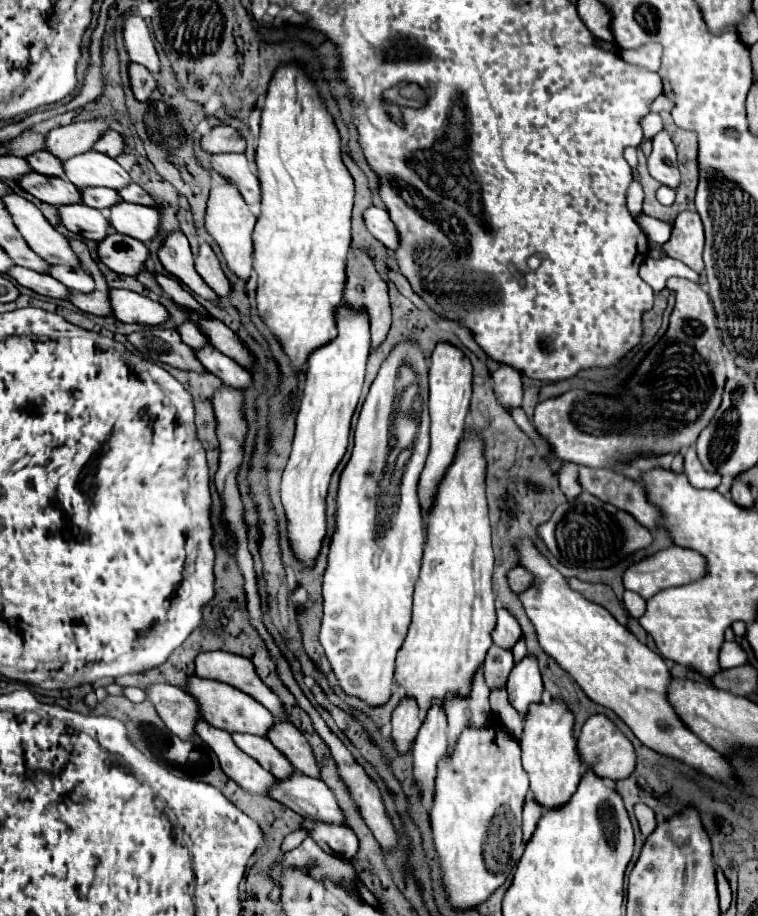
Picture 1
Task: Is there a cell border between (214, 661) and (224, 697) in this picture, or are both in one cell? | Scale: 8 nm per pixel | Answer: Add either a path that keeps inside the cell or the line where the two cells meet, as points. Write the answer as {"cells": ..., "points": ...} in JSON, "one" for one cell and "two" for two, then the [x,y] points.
{"cells":"two","points":[[195,675],[204,680],[229,684],[229,687],[237,688],[240,692],[251,696],[254,700],[257,700],[257,703],[263,706]]}

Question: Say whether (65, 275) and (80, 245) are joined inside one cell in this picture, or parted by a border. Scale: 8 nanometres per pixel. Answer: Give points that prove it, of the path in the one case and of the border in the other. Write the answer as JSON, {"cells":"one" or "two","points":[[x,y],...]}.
{"cells":"two","points":[[72,291],[88,294],[96,291],[94,278],[92,278],[88,271],[83,269]]}

